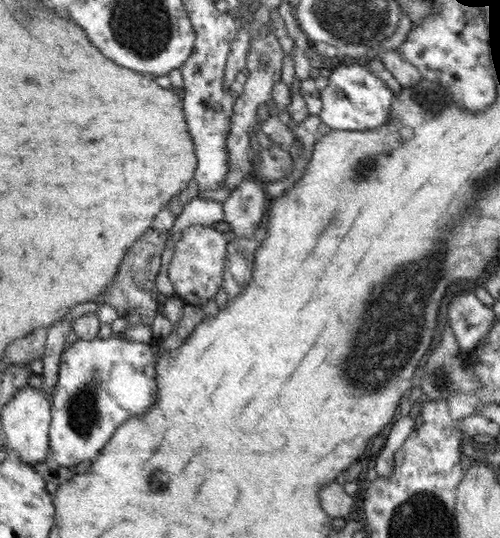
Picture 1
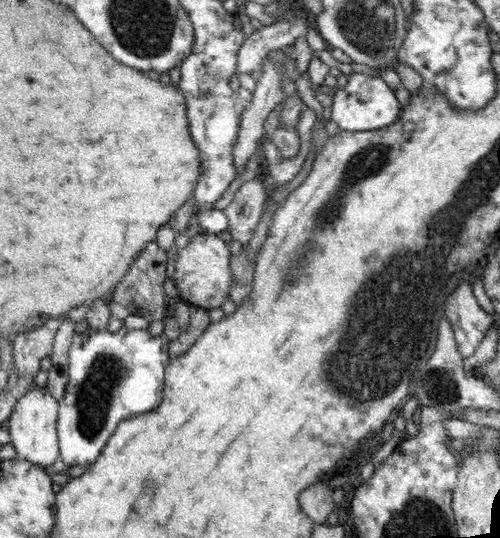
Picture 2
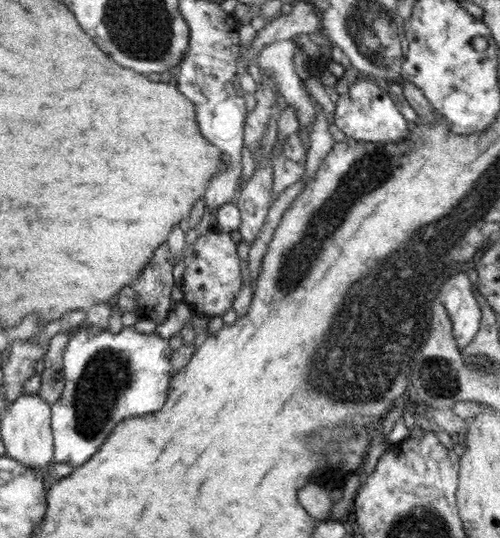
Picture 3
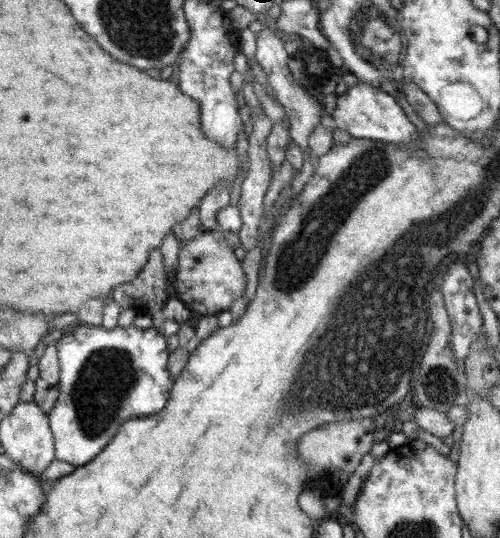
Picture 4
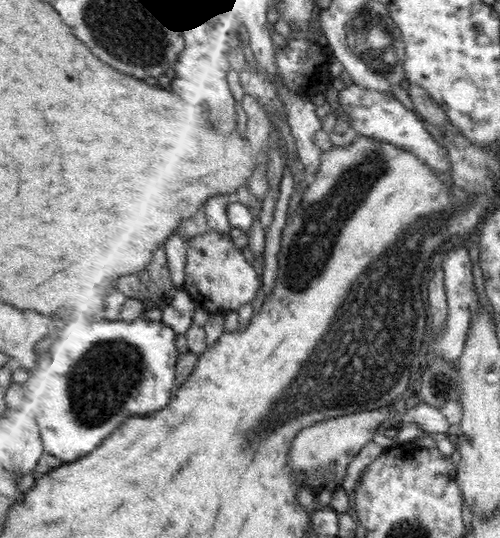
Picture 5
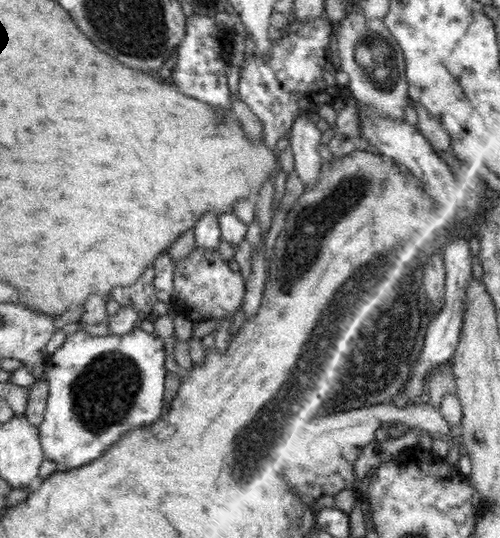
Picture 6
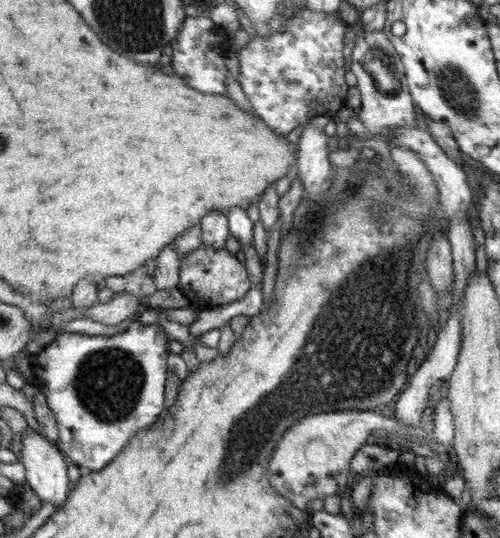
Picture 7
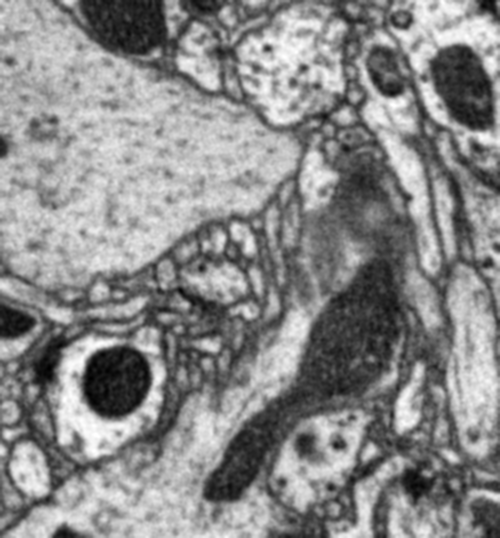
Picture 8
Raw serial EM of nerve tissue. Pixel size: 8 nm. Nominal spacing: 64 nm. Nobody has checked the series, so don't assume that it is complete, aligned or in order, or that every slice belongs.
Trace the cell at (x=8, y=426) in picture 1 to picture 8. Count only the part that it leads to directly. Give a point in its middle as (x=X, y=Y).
(x=28, y=467)

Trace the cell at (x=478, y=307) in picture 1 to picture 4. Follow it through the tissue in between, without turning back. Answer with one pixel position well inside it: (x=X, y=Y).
(x=457, y=287)

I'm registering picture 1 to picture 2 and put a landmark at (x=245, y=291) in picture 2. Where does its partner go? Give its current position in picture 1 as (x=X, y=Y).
(x=241, y=293)

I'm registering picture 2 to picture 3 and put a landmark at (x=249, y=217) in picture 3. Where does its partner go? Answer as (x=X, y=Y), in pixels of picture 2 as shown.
(x=242, y=219)

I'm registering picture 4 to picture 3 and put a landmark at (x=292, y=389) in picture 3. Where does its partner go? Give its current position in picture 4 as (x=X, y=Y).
(x=294, y=390)

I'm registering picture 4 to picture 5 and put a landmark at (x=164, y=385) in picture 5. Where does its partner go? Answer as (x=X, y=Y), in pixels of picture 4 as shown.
(x=159, y=388)

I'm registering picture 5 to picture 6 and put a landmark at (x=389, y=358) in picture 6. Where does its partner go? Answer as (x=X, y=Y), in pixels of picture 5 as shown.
(x=389, y=362)

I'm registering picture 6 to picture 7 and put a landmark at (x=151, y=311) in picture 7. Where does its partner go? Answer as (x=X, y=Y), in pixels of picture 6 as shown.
(x=151, y=320)

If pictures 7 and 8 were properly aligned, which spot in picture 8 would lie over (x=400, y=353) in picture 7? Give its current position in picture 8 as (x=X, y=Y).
(x=397, y=347)

